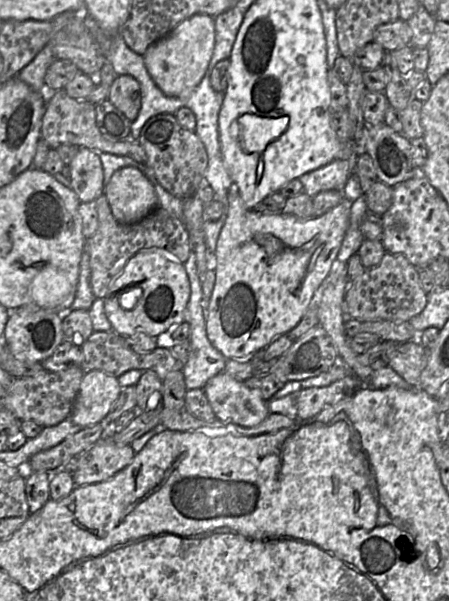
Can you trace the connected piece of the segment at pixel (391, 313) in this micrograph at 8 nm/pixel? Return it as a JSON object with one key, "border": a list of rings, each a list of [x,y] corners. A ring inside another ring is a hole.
{"border":[[[386,252],[378,265],[350,280],[344,299],[343,321],[346,316],[360,321],[409,321],[423,311],[427,302],[428,293],[421,287],[419,269],[402,254]]]}

